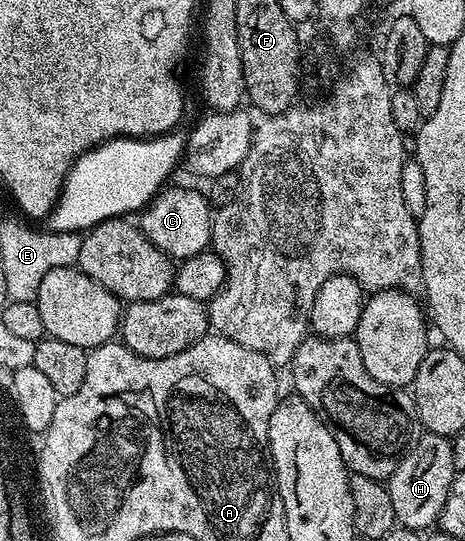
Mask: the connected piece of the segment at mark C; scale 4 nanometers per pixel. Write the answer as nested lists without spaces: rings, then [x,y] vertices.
[[[166,186],[142,208],[136,223],[143,234],[155,246],[170,257],[171,261],[181,262],[211,247],[210,226],[212,207],[194,188],[170,188]]]

